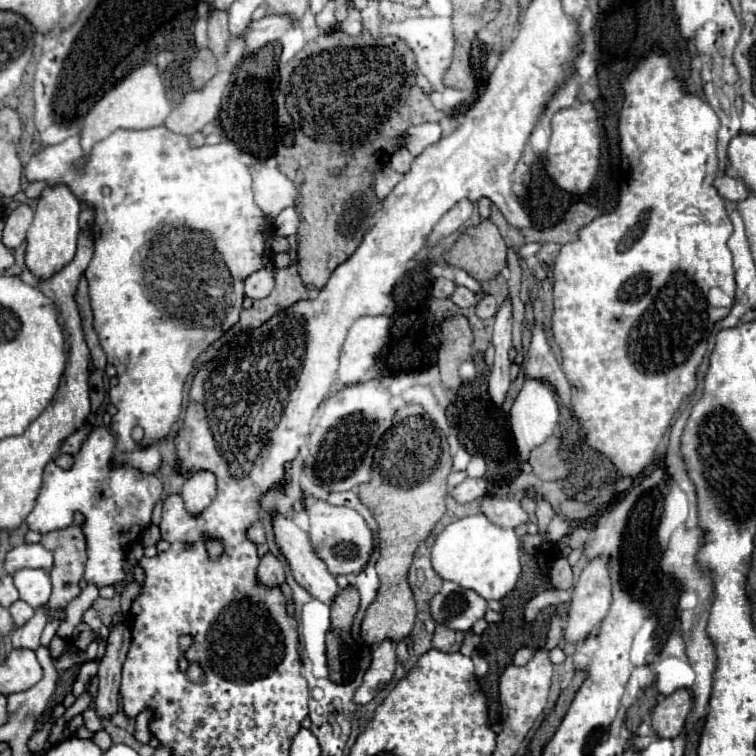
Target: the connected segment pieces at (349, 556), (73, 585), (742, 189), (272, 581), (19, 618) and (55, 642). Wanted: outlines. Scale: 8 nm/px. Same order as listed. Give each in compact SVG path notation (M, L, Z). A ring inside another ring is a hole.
M310 495L302 499L302 505L310 517L308 535L312 541L312 549L314 553L318 553L318 557L322 557L322 561L326 561L326 567L330 569L330 573L338 573L338 575L358 573L368 563L370 551L374 545L372 533L366 521L350 507L338 507Z
M76 515L76 525L62 529L62 531L50 531L46 535L42 535L40 545L50 549L54 553L54 567L50 571L50 579L52 579L52 595L48 599L46 605L42 605L42 609L46 609L46 613L54 611L54 609L64 609L68 605L68 601L72 601L78 593L78 581L84 575L84 565L86 565L86 545L84 545L84 535L80 531L82 525L82 517Z
M720 175L714 179L714 187L718 189L718 193L728 199L728 201L742 201L748 197L750 189L736 177L728 177L728 175Z
M266 553L262 559L260 559L260 565L258 565L258 583L260 585L266 585L266 587L278 587L284 583L284 565L270 553Z
M20 599L14 601L14 605L10 605L8 611L10 611L16 627L22 627L22 625L24 625L26 621L30 621L30 617L34 615L34 609L32 609L30 605L26 605L24 601L20 601Z
M54 635L54 637L52 637L52 641L50 641L50 655L52 655L52 659L58 659L58 657L64 653L66 645L68 645L68 641L66 641L66 639L62 639L62 637Z

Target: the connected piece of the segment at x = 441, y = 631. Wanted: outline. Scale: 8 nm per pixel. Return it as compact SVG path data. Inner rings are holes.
M438 625L434 631L434 637L432 637L432 647L438 651L446 651L446 653L460 651L462 639L464 639L462 631L454 631L454 629L448 629L444 625Z

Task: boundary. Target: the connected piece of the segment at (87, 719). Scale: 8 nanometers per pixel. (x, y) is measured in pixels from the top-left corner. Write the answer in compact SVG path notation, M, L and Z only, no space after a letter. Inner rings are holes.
M86 709L86 711L82 713L82 719L84 719L84 727L86 727L88 731L96 733L96 731L100 731L100 729L102 729L102 723L100 723L100 719L96 717L94 709Z

